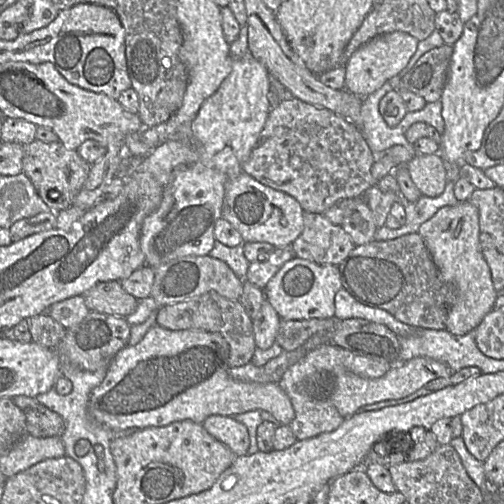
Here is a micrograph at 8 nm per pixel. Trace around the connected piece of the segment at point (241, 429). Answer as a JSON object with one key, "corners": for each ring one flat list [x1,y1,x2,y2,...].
{"corners":[[211,415,202,424,213,437,226,444,236,456,247,454,250,445,248,429,233,416]]}

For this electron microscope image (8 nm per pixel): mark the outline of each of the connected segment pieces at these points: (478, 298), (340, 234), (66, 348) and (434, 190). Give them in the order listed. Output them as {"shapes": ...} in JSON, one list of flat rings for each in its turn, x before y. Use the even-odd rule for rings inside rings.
{"shapes":[[[468,200,445,206,424,222,418,233,423,238,442,280,450,286,450,308,445,329,457,336,465,335,476,329,493,309,497,298,491,270,480,247,479,211]],[[304,211,304,229,292,243,295,257,315,262,317,264,339,265,356,247,350,235,341,225,330,222,323,214]],[[90,311,77,325,67,329,56,351,64,361,83,370,107,369,114,356,128,345,131,326,126,318]],[[438,153,418,154,406,164,411,179,422,195,437,197,447,184,444,161]]]}

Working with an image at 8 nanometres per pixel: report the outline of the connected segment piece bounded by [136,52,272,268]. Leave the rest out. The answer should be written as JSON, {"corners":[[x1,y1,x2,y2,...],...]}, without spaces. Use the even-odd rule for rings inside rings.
{"corners":[[249,52,242,58,233,59,230,74,217,91,206,99,192,121,191,132,199,144,198,149,182,140,168,140,154,148,139,165,136,172,150,173,163,186,160,206,146,217,141,228,140,247,145,255,146,266,156,268,184,256,205,256,213,249,216,241,214,227,217,220,222,218,227,184,244,171,243,164,257,143,272,108,270,87,267,69]]}

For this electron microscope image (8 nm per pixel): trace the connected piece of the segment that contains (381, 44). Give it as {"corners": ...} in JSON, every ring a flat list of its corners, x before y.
{"corners":[[402,31,373,38,361,46,344,64,346,69,344,89,361,98,372,94,390,78,399,75,416,52,418,43,419,40]]}

